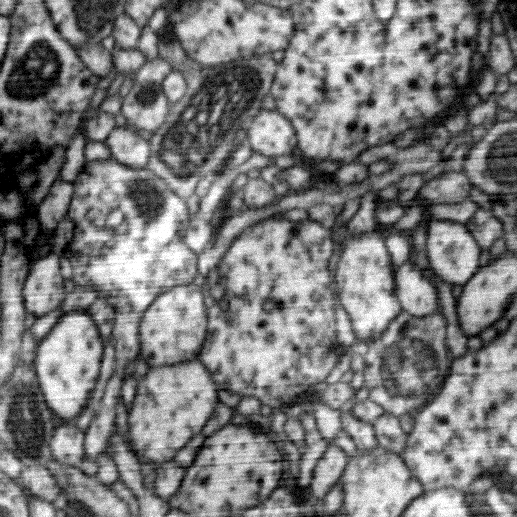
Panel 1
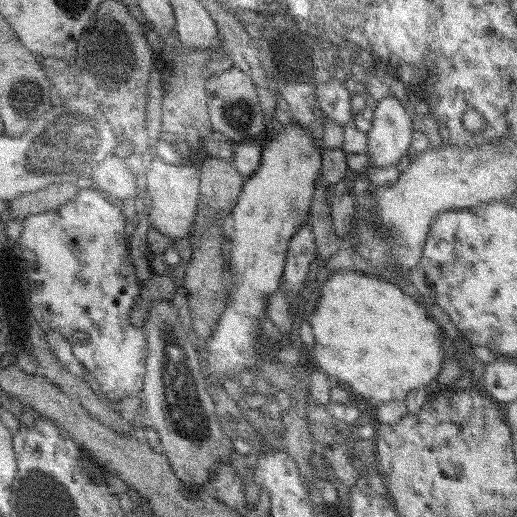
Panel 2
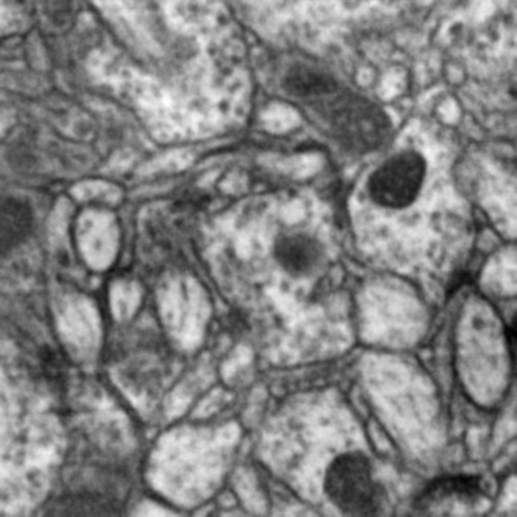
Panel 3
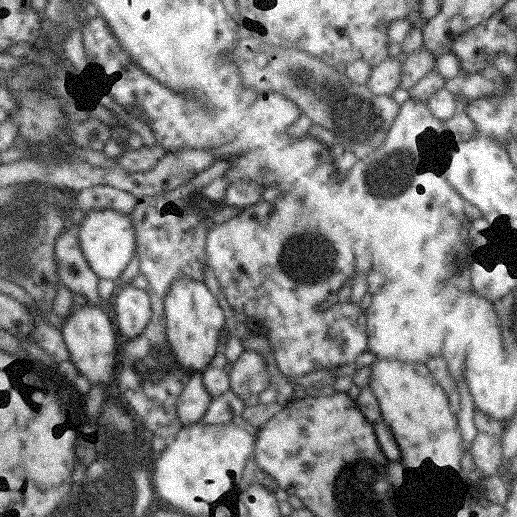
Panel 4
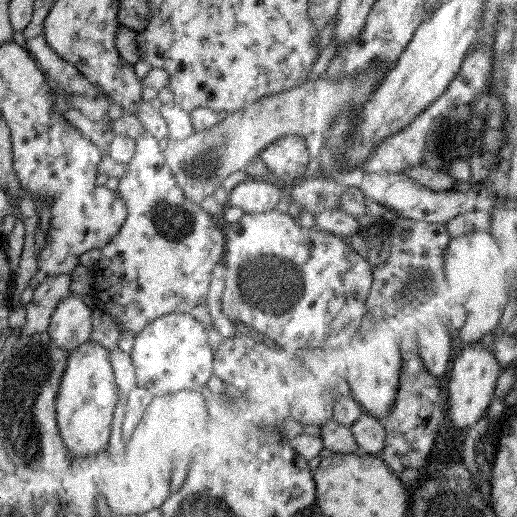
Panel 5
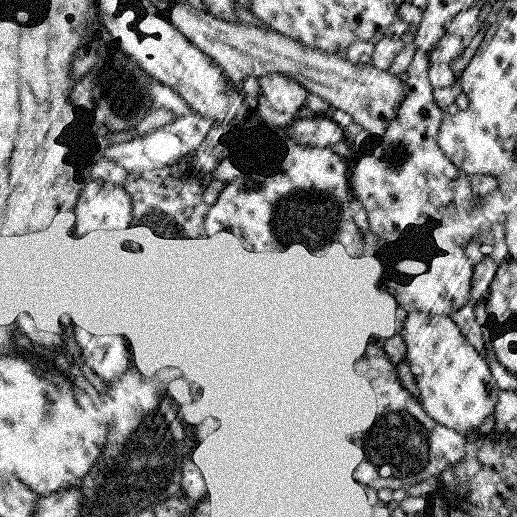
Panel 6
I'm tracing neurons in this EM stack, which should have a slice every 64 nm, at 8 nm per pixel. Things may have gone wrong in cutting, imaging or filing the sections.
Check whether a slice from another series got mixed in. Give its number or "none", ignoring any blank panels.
2

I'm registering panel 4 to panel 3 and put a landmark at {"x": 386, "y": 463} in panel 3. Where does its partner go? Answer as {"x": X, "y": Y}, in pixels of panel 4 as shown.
{"x": 394, "y": 471}

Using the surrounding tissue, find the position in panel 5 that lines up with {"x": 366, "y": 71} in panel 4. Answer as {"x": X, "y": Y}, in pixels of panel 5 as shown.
{"x": 198, "y": 115}

